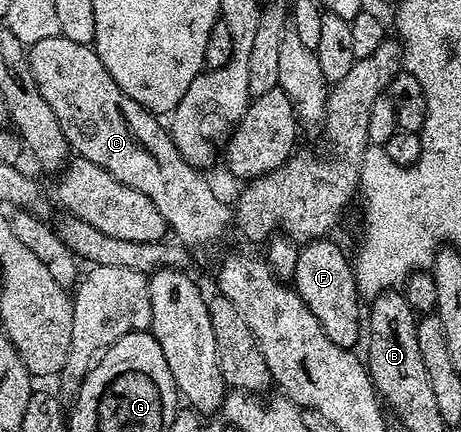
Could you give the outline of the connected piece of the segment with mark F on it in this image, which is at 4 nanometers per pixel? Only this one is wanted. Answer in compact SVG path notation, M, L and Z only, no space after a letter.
M332 238L314 239L313 242L304 244L297 252L297 264L291 283L295 288L297 296L315 313L315 321L323 325L323 333L335 345L356 348L357 342L363 339L363 300L357 289L357 276L355 274L354 264L347 256L341 252L341 247L337 243L332 243Z

